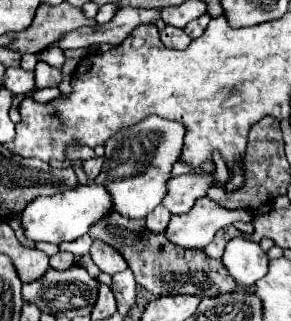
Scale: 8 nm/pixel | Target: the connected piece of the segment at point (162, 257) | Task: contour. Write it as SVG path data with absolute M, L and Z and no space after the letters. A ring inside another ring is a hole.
M118 212L106 214L102 216L96 224L92 224L90 238L94 240L102 240L106 244L110 244L112 248L116 248L124 260L128 262L128 268L134 272L136 282L146 288L148 292L152 292L154 296L200 296L200 298L214 298L214 296L222 296L228 292L234 292L236 282L232 280L232 276L228 276L228 270L224 268L224 264L220 260L212 260L208 256L204 256L202 250L186 250L180 246L174 246L172 242L168 242L168 238L164 234L154 234L148 232L144 228L144 220L132 220L132 218L124 218Z

